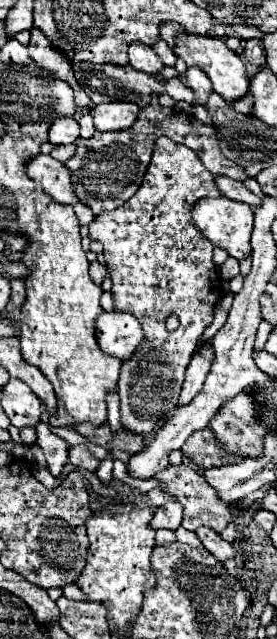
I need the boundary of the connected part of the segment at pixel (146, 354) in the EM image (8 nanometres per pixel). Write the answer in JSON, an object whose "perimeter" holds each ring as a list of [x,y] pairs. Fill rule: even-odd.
{"perimeter":[[[159,136],[155,140],[155,150],[147,168],[147,174],[137,190],[137,194],[127,200],[121,208],[113,212],[101,212],[95,216],[93,224],[89,224],[89,238],[103,244],[103,256],[107,260],[108,271],[113,280],[113,300],[115,310],[133,314],[143,326],[145,340],[137,348],[137,352],[123,362],[121,380],[119,380],[119,398],[121,398],[121,424],[125,430],[137,432],[141,436],[151,434],[157,428],[157,422],[177,408],[177,398],[181,392],[181,384],[185,378],[185,368],[197,350],[199,336],[213,322],[213,308],[221,296],[221,278],[213,264],[213,244],[201,236],[191,220],[191,206],[205,198],[219,196],[213,174],[201,164],[199,156],[183,146],[173,142],[167,136]],[[169,314],[177,314],[181,326],[175,332],[167,332],[165,318]],[[141,378],[163,378],[163,382],[145,382]]]}

